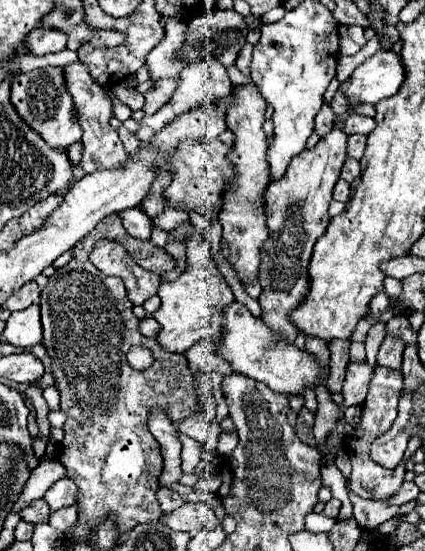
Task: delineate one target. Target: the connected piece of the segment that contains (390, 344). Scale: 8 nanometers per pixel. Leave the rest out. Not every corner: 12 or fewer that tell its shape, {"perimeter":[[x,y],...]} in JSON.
{"perimeter":[[386,337],[378,351],[378,365],[400,369],[406,343]]}

